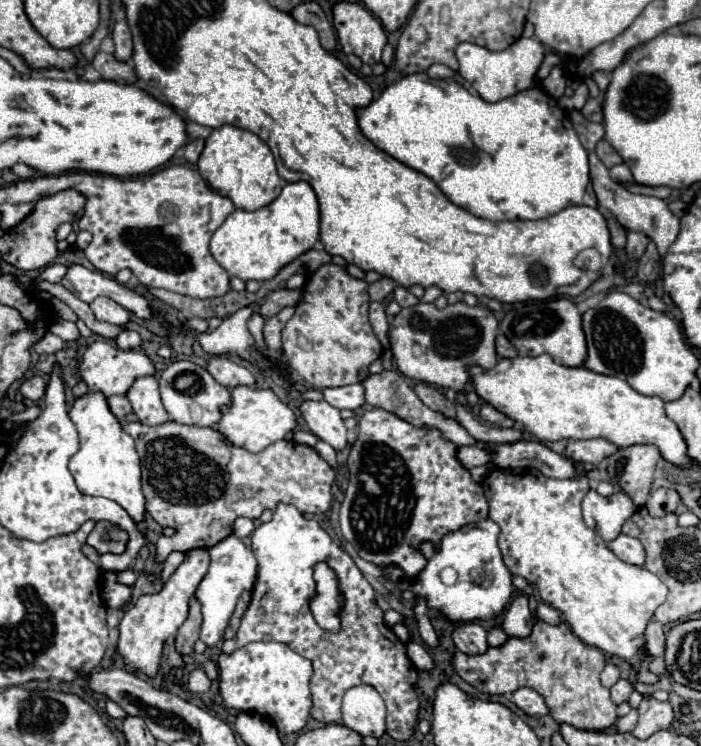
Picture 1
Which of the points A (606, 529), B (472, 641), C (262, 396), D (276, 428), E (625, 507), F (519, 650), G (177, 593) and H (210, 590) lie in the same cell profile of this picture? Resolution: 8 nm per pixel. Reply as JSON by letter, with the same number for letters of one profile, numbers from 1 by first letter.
{"A":1,"B":2,"C":3,"D":3,"E":1,"F":4,"G":5,"H":6}

